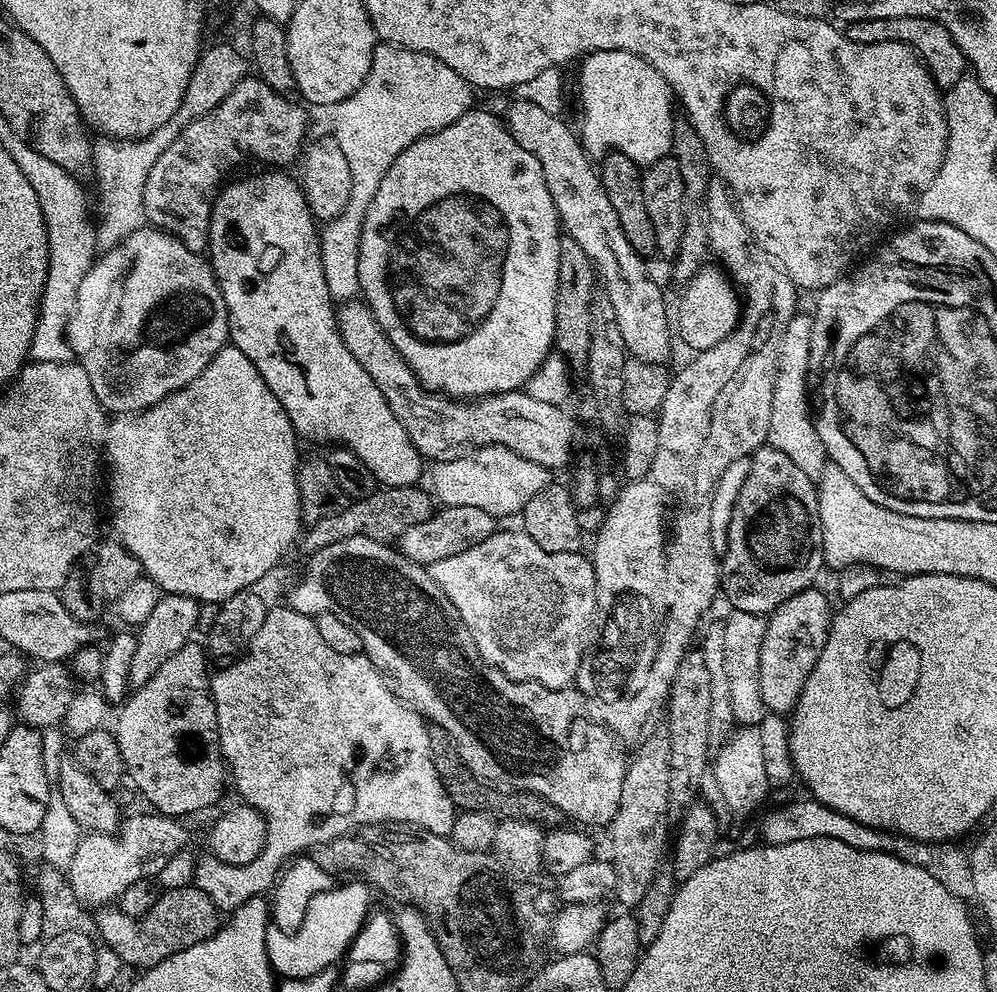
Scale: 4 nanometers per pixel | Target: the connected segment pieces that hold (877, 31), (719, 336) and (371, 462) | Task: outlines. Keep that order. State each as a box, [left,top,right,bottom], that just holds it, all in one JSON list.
[[846,16,966,90],[674,267,742,352],[207,170,426,488]]

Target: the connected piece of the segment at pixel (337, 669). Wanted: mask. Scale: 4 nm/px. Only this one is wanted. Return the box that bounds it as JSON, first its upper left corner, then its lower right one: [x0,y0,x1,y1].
[194,606,458,914]

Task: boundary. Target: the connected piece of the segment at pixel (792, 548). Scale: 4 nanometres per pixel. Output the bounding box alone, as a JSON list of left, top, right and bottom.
[719,446,816,617]

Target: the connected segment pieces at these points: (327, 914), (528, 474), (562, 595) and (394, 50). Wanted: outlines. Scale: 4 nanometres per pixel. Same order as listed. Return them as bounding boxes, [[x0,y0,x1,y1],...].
[[267,880,369,976],[431,444,550,518],[430,530,598,688],[330,42,473,222]]

